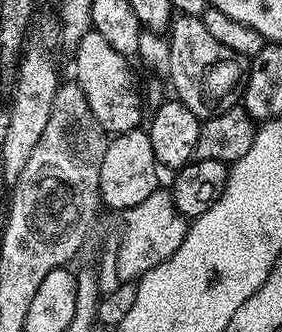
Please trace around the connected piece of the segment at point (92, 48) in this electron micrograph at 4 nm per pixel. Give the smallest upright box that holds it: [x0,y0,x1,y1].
[73,31,143,135]

